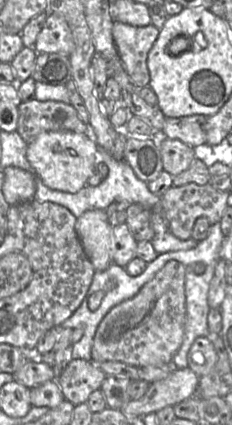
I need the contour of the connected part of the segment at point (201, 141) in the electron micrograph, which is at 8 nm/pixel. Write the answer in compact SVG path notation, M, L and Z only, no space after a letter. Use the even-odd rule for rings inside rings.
M190 115L179 118L165 117L165 122L162 130L162 135L168 139L179 140L186 145L189 145L194 149L196 155L198 154L209 154L204 153L206 144L206 135L204 132L204 125L206 124L205 115Z

